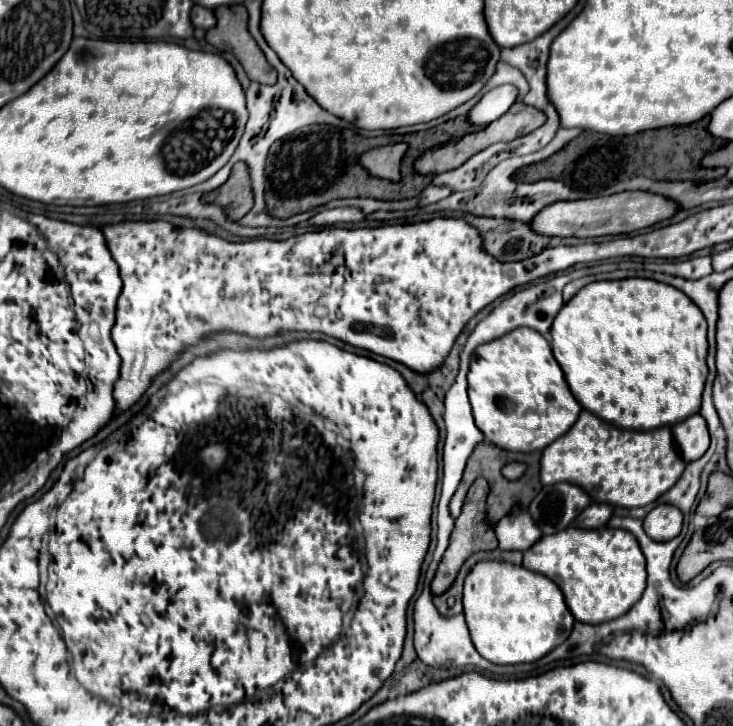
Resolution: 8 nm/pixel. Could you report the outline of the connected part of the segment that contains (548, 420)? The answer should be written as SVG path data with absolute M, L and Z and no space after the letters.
M517 328L475 348L467 378L477 428L485 434L487 442L505 450L543 450L563 436L581 412L551 352L551 344L531 328Z

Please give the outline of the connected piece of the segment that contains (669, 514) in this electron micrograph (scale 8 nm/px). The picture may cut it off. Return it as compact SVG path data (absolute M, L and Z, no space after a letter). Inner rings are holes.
M659 504L643 520L643 528L647 536L657 542L673 540L681 532L681 526L683 526L681 510L669 504Z

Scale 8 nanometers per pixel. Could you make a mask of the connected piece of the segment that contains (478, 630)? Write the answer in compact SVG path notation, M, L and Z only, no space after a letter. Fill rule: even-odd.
M499 560L477 562L463 584L463 614L477 652L493 664L535 662L571 634L571 616L563 592L539 572Z

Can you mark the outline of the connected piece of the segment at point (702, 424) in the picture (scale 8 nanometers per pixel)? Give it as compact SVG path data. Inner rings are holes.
M701 414L689 416L687 420L673 426L673 438L679 444L685 462L693 462L701 458L709 448L709 432L707 422Z

